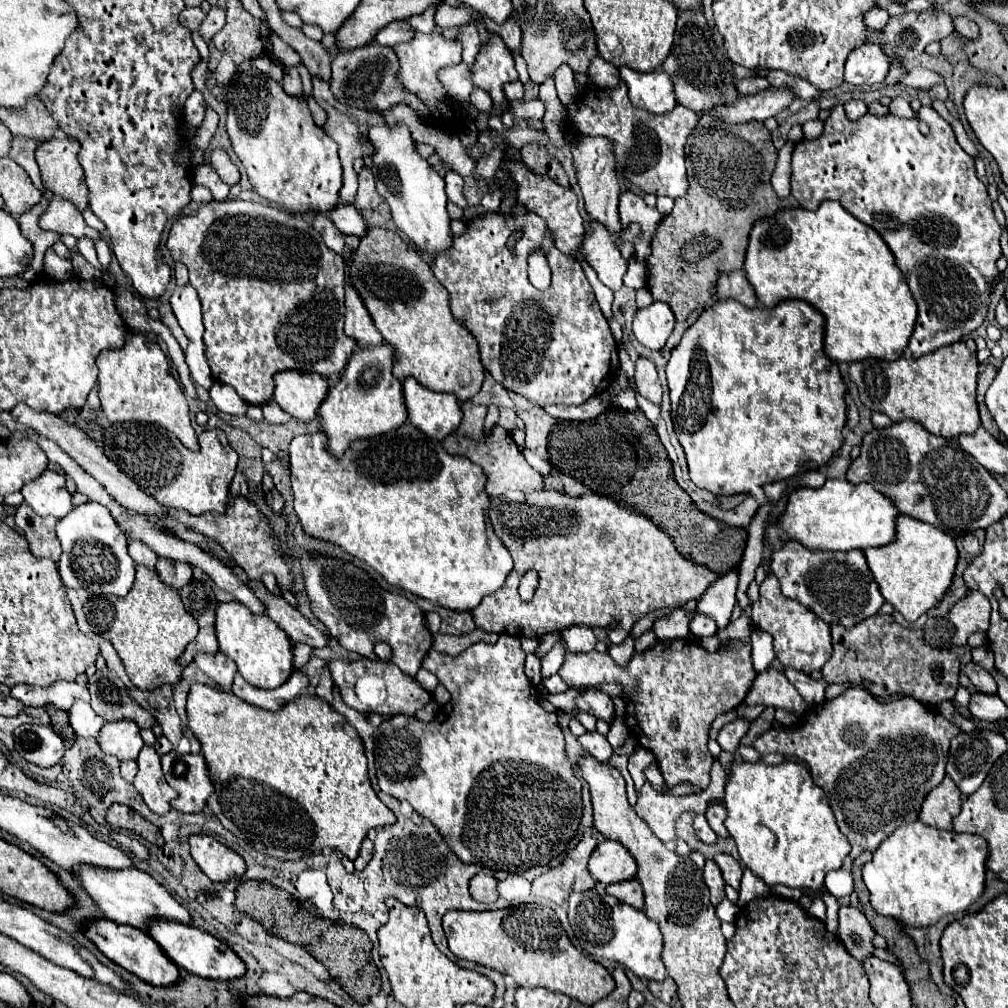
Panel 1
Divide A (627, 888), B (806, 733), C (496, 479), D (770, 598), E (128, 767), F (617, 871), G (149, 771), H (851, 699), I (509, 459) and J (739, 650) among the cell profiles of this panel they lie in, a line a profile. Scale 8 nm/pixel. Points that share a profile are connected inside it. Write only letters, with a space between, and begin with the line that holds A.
A
B H
C I
D
E
F
G
J

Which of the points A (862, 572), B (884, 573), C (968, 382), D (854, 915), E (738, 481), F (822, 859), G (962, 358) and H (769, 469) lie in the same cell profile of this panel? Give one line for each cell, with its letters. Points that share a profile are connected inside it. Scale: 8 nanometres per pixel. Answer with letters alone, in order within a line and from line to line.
A
B
C G
D
E H
F

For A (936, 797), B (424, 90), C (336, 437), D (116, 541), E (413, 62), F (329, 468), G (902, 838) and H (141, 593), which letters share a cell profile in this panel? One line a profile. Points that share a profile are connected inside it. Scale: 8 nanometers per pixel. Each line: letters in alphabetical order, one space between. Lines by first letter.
A
B E
C
D
F
G
H

